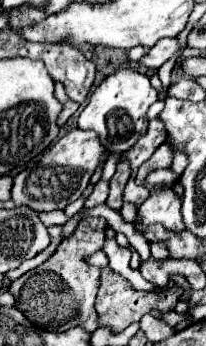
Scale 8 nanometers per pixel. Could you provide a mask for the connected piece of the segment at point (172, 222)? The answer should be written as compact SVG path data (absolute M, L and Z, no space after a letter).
M172 188L150 194L148 200L138 208L136 220L132 224L138 234L144 234L144 228L148 228L156 222L164 224L170 230L184 228L182 214L180 214L180 198L174 196Z

